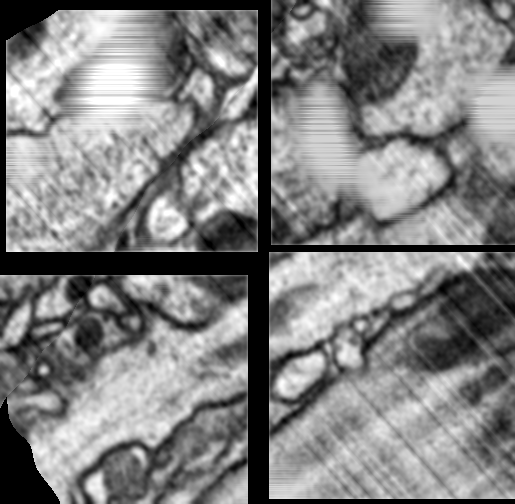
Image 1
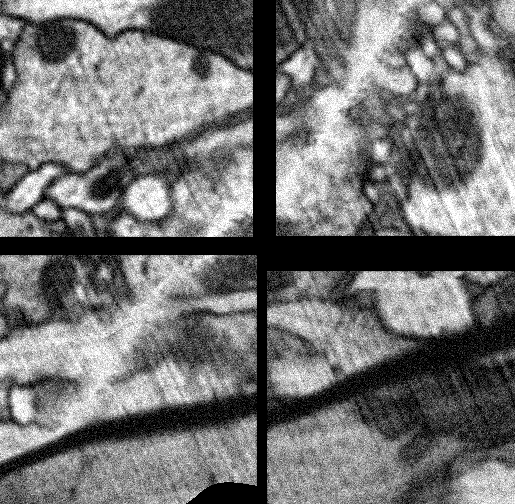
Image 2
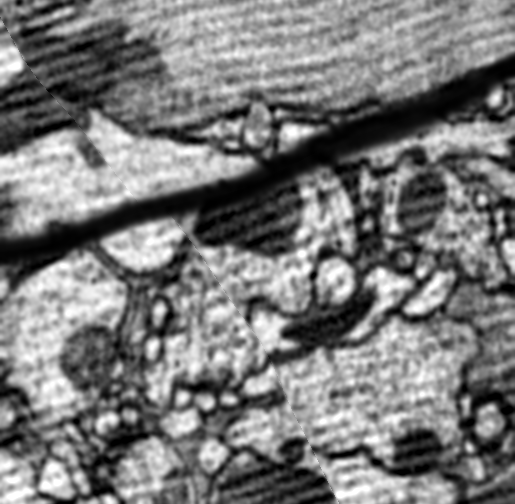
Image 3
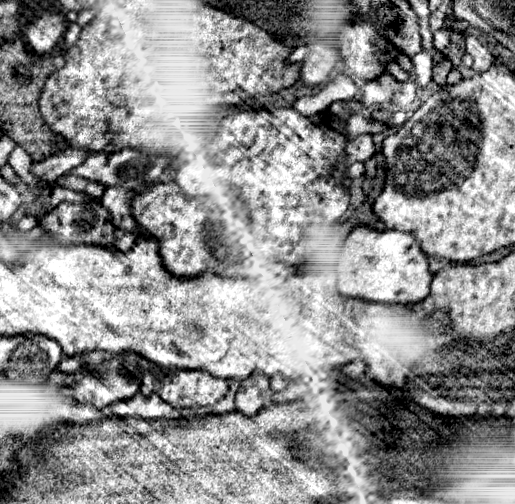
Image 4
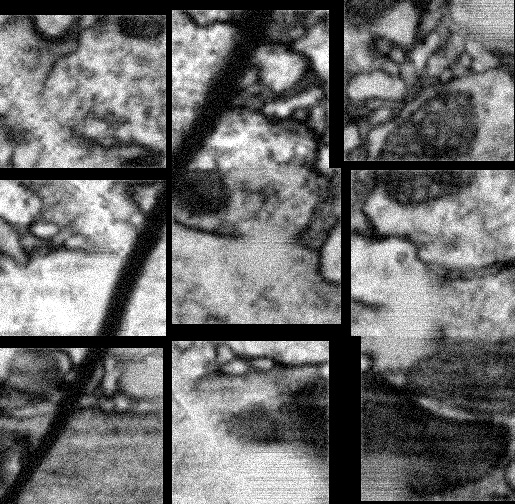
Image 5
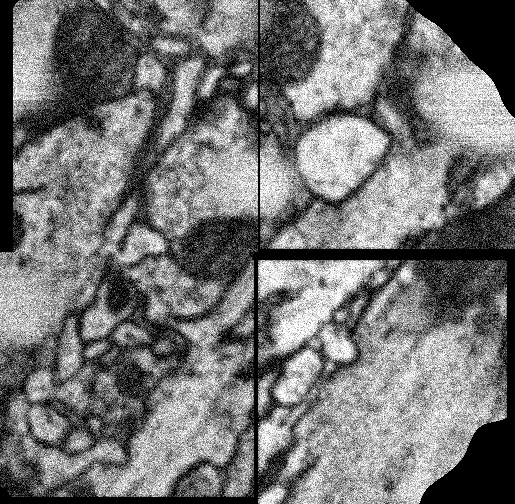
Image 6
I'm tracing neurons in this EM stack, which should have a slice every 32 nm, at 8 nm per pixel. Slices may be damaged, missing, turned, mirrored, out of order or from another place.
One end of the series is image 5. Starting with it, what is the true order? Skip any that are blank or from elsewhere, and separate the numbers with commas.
5, 4, 1, 6, 2, 3

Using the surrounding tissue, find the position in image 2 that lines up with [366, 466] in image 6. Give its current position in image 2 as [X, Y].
[207, 449]

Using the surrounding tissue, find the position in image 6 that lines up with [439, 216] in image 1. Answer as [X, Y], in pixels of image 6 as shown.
[392, 178]

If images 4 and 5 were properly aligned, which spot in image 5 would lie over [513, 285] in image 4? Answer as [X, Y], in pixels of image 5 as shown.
[509, 300]

